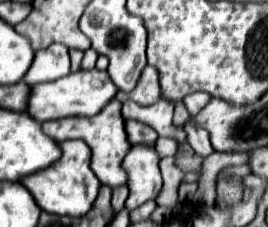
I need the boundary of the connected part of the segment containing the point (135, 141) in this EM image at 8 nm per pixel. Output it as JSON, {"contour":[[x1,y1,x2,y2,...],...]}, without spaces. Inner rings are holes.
{"contour":[[127,121,125,129,127,129,127,139,131,145,145,145,145,143,155,145,157,131,151,129,149,125,139,123,139,121]]}

